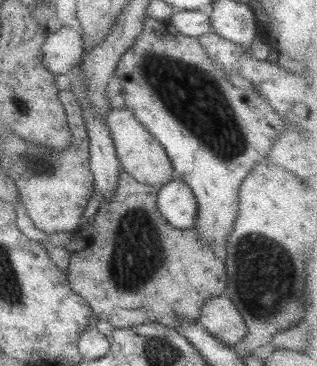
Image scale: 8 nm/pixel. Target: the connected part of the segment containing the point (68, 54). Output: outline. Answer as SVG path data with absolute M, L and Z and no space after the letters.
M71 27L46 34L40 51L44 67L54 75L68 75L85 54L81 36Z

